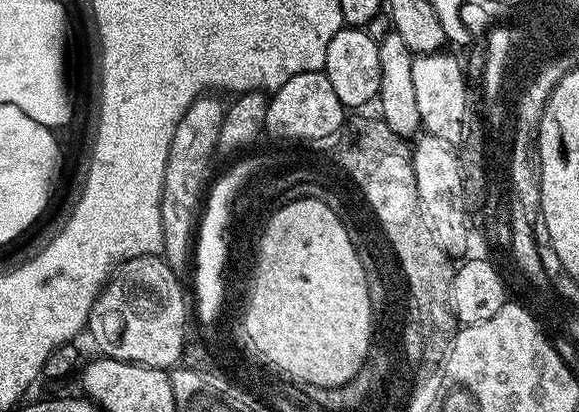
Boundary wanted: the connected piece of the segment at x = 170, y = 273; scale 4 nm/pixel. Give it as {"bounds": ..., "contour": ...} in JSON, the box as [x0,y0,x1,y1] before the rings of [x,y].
{"bounds":[87,255,189,371],"contour":[[[152,255],[149,257],[134,257],[128,261],[124,261],[114,273],[111,274],[106,285],[103,286],[103,292],[99,294],[99,297],[95,301],[95,305],[91,308],[91,318],[87,320],[87,329],[93,340],[99,344],[98,352],[105,357],[111,357],[115,361],[128,361],[131,365],[147,365],[151,369],[161,369],[164,371],[170,370],[172,367],[180,364],[183,356],[183,345],[187,333],[187,303],[189,307],[189,299],[183,295],[183,285],[179,282],[180,274],[176,270],[172,269],[167,264],[166,260],[162,256]]]}

